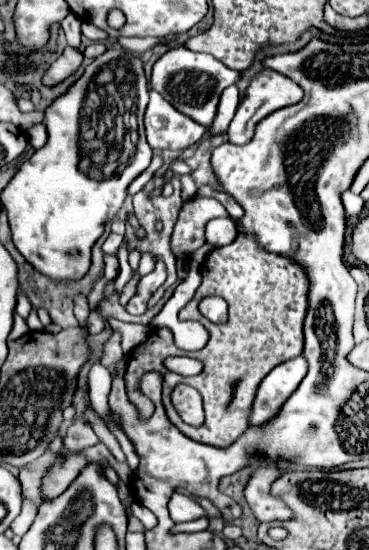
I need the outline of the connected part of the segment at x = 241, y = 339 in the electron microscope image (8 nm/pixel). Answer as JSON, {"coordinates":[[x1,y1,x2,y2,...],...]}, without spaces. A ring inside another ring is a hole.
{"coordinates":[[240,236,240,240,218,248,210,254,210,258,202,264,202,282,196,290,194,298,182,308,182,320,198,320,210,332,210,340,202,350,186,352,178,350,172,332,168,328,152,330,148,340,136,346,126,364,126,392,129,400,141,412,141,393,139,381,148,370,158,370,164,374,164,390,162,404,170,422,188,438,196,442,204,442,216,448,228,448,236,438,248,428,250,406,262,378,276,368,278,364,296,358,302,354,302,322,308,308,308,278,296,262,282,258,278,254,268,254,258,248,252,238],[204,296,222,296,228,300,228,322,212,324,198,312,198,302],[170,356,188,356,200,360,204,370,196,376,180,376,164,366,164,358],[176,384,190,384,202,394,206,420,202,426,194,428,180,422,180,416,170,404,170,394]]}

